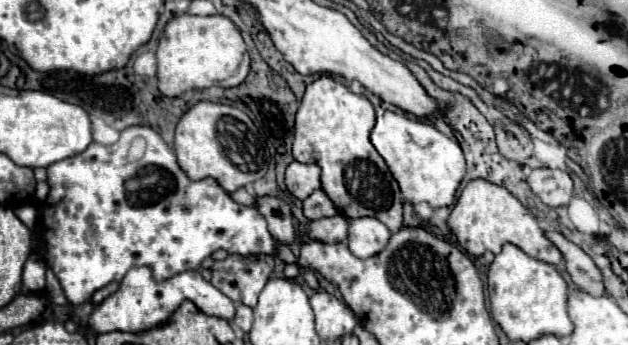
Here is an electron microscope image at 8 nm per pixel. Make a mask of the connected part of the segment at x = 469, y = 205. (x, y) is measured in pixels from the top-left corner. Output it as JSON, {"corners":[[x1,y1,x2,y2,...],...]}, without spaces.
{"corners":[[472,180,466,184,466,188,460,192,456,206,450,212,448,226,456,234,460,248,464,248,472,256,482,256,486,250,498,254,502,246,510,242,536,260,542,260,554,266,562,262,562,254,544,236,534,214,526,210,504,186,496,186,486,180]]}

